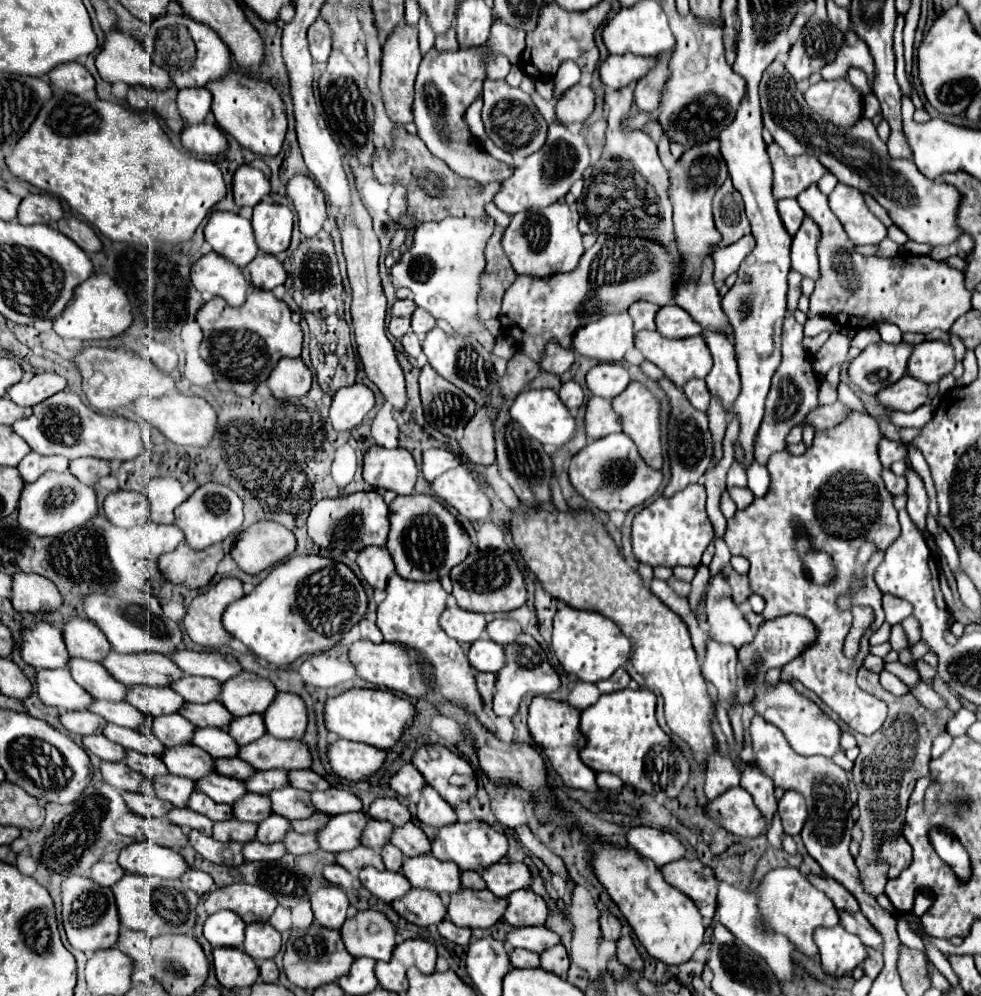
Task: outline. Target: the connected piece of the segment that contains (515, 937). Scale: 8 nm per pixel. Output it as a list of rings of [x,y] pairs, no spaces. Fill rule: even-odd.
[[[518,927],[512,933],[508,933],[506,941],[512,947],[524,947],[528,951],[542,953],[544,949],[550,949],[552,945],[558,945],[560,937],[546,927]]]

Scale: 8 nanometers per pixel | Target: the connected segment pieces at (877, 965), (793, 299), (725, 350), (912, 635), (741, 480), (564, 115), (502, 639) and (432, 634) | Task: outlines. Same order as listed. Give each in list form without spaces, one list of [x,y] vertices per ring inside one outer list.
[[[868,949],[868,957],[862,963],[862,969],[866,971],[868,977],[874,979],[880,973],[880,969],[882,969],[882,953],[876,951],[876,949]]]
[[[794,269],[788,275],[788,313],[792,313],[798,307],[798,297],[800,297],[800,273],[796,273]]]
[[[708,329],[708,331],[704,331],[704,339],[714,357],[714,367],[706,375],[706,385],[710,389],[710,395],[720,397],[724,411],[728,411],[728,405],[732,405],[732,401],[736,401],[736,393],[740,393],[740,375],[736,369],[736,353],[734,353],[728,337],[722,333]]]
[[[910,615],[902,625],[904,625],[904,631],[906,631],[906,635],[908,635],[908,641],[910,641],[910,643],[920,641],[920,625],[918,625],[916,617],[912,617],[912,615]]]
[[[734,463],[727,473],[727,487],[747,487],[747,475],[742,475],[742,473],[744,473],[744,469]]]
[[[574,85],[556,103],[556,117],[562,125],[580,125],[594,111],[594,91],[584,85]]]
[[[496,617],[486,625],[486,633],[492,641],[496,641],[498,645],[508,645],[512,641],[516,641],[516,637],[522,633],[520,625],[514,619],[502,619]]]
[[[392,575],[388,579],[386,585],[386,599],[378,605],[378,619],[376,625],[384,635],[384,641],[390,643],[400,643],[406,647],[412,647],[418,657],[420,663],[426,663],[430,667],[430,673],[424,673],[424,681],[426,685],[444,701],[452,701],[456,705],[460,705],[462,709],[470,711],[480,725],[488,727],[490,733],[496,735],[496,729],[490,721],[490,717],[484,713],[482,701],[480,701],[480,693],[476,689],[476,677],[474,677],[474,669],[468,663],[466,653],[462,651],[460,643],[452,637],[448,637],[438,619],[440,613],[446,609],[446,597],[448,593],[442,589],[440,581],[408,581],[402,579],[400,575]]]

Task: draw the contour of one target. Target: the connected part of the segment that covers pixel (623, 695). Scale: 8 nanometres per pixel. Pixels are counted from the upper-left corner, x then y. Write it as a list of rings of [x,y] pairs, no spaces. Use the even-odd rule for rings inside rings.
[[[622,689],[622,691],[616,691],[612,695],[600,695],[600,699],[594,705],[590,705],[588,709],[582,711],[580,729],[586,735],[588,745],[580,751],[580,757],[596,773],[608,771],[608,773],[618,775],[624,781],[624,785],[630,785],[630,787],[634,787],[638,791],[652,793],[652,795],[656,795],[658,791],[664,791],[670,799],[674,799],[686,787],[686,783],[690,779],[690,763],[688,763],[684,753],[668,751],[672,741],[660,729],[654,713],[656,713],[656,695],[652,691],[648,691],[648,689],[636,689],[636,691]]]

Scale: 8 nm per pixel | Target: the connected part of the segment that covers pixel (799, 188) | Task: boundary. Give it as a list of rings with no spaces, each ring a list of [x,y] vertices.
[[[768,145],[768,157],[774,169],[774,199],[798,197],[808,185],[816,183],[828,169],[816,157],[788,157],[780,145]]]

